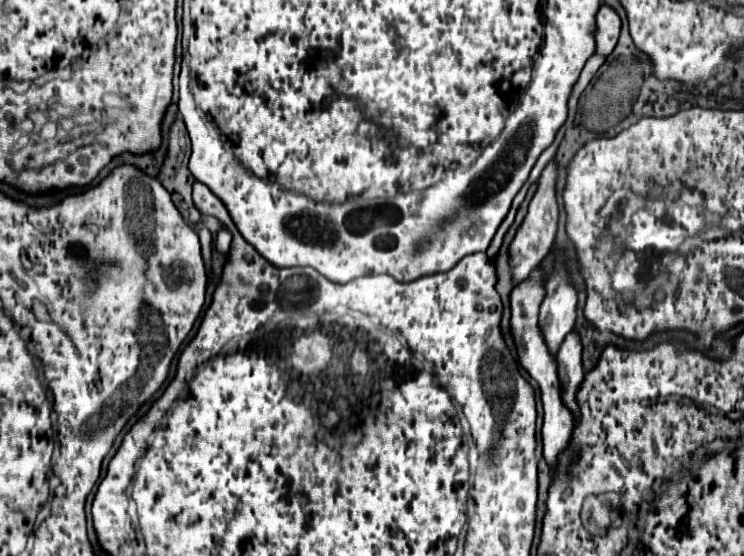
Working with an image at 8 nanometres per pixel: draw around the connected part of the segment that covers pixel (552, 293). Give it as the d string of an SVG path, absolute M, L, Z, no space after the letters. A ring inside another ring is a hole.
M565 262L559 264L559 272L545 284L545 298L541 302L539 326L545 338L545 344L551 354L559 352L561 342L573 330L577 308L577 292L567 282Z

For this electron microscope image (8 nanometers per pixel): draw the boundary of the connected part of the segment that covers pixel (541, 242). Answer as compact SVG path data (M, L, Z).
M549 162L547 168L543 170L541 178L539 178L539 188L529 204L529 212L523 220L523 224L519 226L511 246L509 246L509 268L511 268L511 280L513 286L521 284L523 280L529 278L529 272L533 272L535 268L539 268L541 260L549 254L553 240L555 240L555 232L557 232L557 218L559 218L559 210L557 210L557 200L555 200L555 162Z

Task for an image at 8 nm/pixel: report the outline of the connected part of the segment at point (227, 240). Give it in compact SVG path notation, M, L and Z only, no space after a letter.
M221 230L217 234L217 238L215 238L215 250L223 252L223 254L227 254L231 250L231 234L229 234L229 230Z

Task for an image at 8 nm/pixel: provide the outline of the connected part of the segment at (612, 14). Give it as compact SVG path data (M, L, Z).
M603 4L597 12L595 24L597 24L597 28L595 28L595 54L609 56L617 44L621 20L613 8Z

